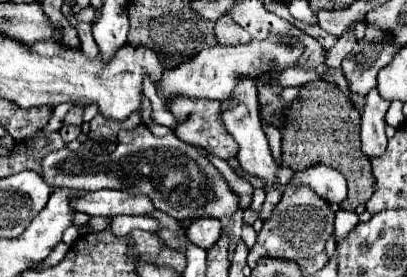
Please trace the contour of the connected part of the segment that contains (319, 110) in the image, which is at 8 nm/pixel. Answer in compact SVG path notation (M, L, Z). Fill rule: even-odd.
M309 82L301 88L301 94L291 102L287 124L281 128L283 136L283 160L281 166L303 170L315 164L323 164L339 170L349 184L349 196L341 204L343 210L355 210L359 204L365 204L375 192L375 180L371 176L369 160L361 152L359 140L361 114L349 98L327 82Z

